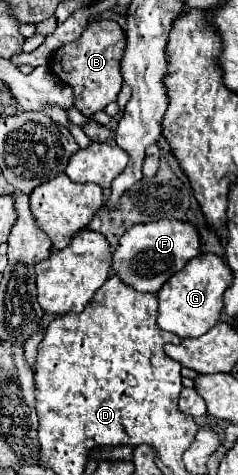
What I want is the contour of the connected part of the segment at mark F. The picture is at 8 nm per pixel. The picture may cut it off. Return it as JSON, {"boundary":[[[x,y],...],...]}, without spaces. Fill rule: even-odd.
{"boundary":[[[166,218],[158,222],[138,224],[120,238],[118,248],[112,254],[114,272],[140,292],[158,292],[162,284],[184,268],[184,264],[200,254],[200,234],[192,222]]]}

